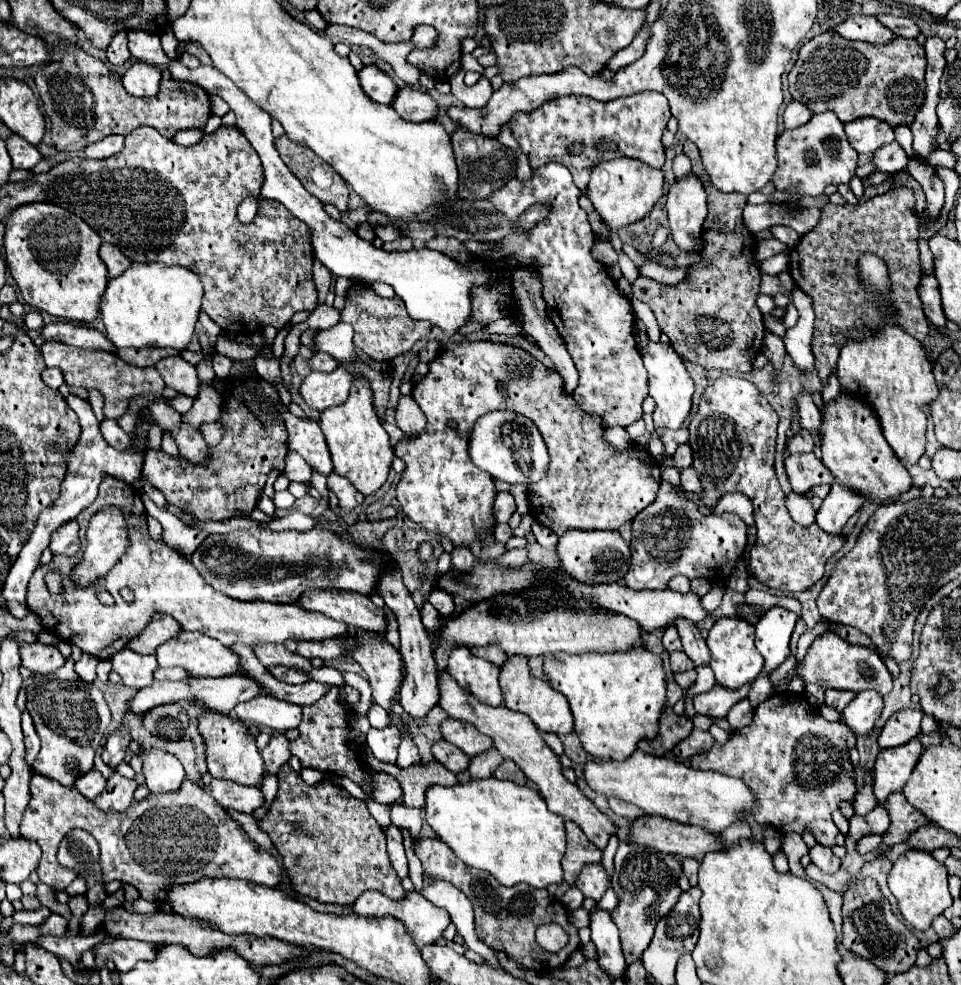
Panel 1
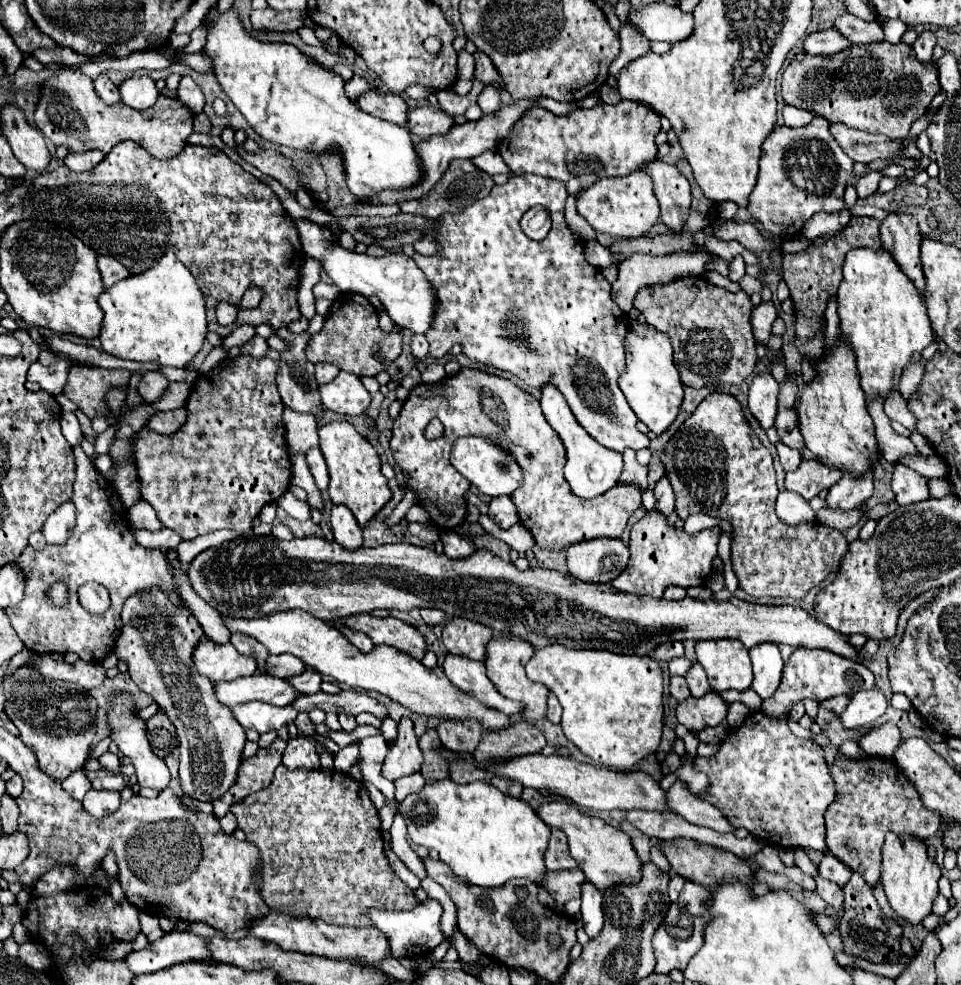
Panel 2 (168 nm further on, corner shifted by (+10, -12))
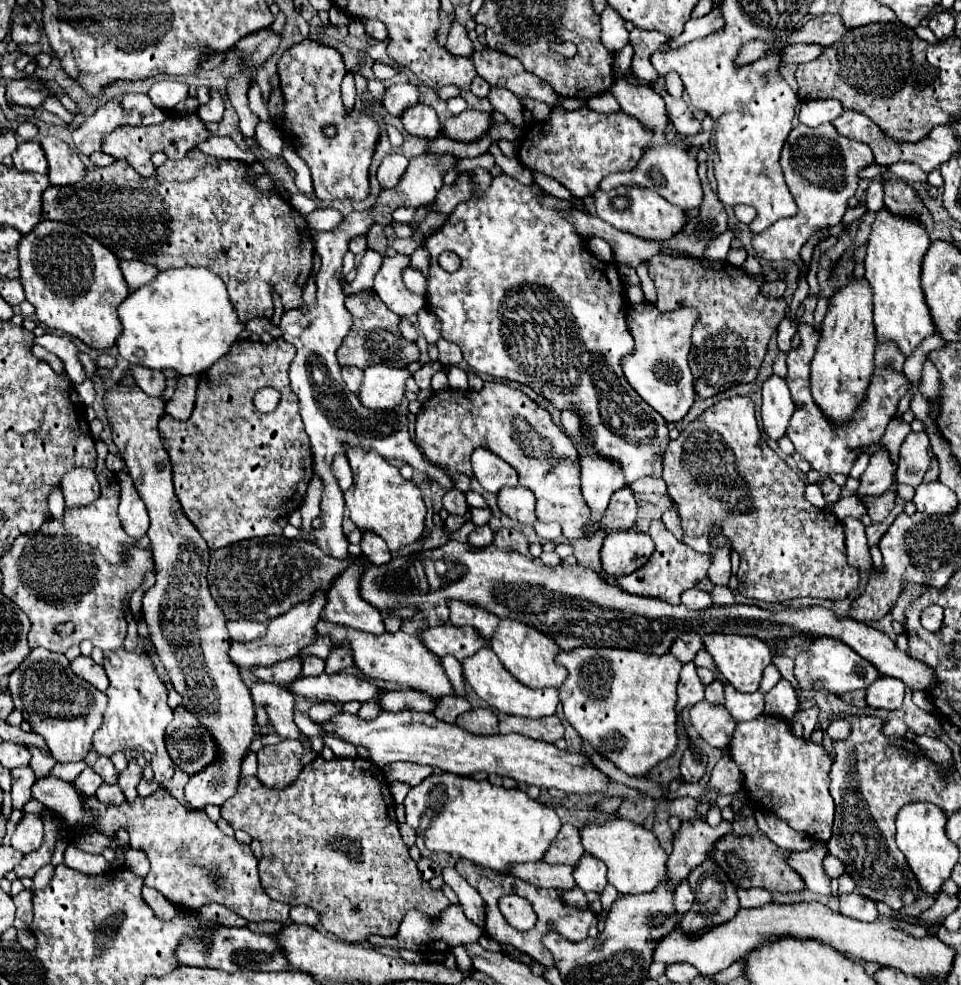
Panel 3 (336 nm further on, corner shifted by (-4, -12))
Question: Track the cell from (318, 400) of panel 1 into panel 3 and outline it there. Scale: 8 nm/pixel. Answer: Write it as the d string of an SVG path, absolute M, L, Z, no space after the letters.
M374 364L364 370L358 400L370 410L392 410L404 398L404 382L412 374L406 368L390 368Z

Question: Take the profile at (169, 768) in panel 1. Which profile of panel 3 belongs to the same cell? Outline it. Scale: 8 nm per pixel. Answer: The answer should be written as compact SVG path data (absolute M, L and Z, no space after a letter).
M138 640L138 648L134 652L126 652L124 648L118 648L114 652L104 652L104 668L110 678L110 688L106 690L108 696L108 708L104 712L104 724L94 736L94 748L110 756L112 746L126 744L126 749L140 746L142 750L148 750L152 754L152 770L156 782L166 782L174 776L174 762L166 752L164 744L164 730L168 722L172 720L172 710L166 704L166 688L156 676L152 662L142 656L144 642Z

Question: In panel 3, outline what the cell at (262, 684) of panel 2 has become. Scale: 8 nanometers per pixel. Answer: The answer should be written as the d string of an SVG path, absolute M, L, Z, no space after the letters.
M340 672L338 676L328 676L328 674L320 674L320 676L300 676L298 680L284 684L282 688L286 688L288 692L292 692L294 696L304 696L308 700L316 700L316 702L350 702L350 700L358 700L358 702L366 702L372 700L374 696L378 696L378 688L372 686L370 682L352 676L352 674L344 674Z

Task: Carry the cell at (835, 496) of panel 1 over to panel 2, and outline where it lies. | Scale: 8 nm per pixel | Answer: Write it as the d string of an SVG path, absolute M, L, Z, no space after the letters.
M868 472L868 476L844 476L838 484L834 484L828 492L826 506L830 508L842 508L842 510L854 510L860 504L864 504L874 490L874 474Z

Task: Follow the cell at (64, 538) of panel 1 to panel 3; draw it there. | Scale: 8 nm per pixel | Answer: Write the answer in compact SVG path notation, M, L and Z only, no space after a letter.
M76 470L68 472L62 478L62 494L66 508L82 508L98 500L100 484L94 476L94 470Z

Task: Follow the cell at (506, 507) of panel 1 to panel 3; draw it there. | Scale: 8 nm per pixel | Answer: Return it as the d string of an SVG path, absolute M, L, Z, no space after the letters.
M524 486L502 488L502 492L498 492L498 508L520 524L534 524L536 520L534 494Z

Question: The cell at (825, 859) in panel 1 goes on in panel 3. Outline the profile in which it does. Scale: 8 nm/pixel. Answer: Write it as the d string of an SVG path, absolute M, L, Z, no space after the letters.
M852 892L852 894L840 894L838 900L840 900L840 914L856 920L864 920L864 922L878 920L878 910L874 902L868 900L866 896Z

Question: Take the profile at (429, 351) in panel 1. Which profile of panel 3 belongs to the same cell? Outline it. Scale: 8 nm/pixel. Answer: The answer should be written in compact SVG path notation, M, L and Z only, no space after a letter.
M422 308L418 312L418 326L420 326L420 332L424 334L424 338L426 338L428 344L436 344L440 340L438 318L428 308Z

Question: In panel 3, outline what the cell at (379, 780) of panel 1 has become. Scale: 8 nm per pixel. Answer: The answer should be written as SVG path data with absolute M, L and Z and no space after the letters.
M394 762L386 766L388 782L406 782L410 786L420 784L424 778L434 774L434 768L429 765L414 764L414 762Z

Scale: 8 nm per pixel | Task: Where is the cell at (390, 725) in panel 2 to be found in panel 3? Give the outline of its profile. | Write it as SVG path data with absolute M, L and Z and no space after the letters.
M382 712L372 722L364 722L352 714L338 714L330 724L322 726L324 732L332 732L338 738L358 746L366 746L376 764L392 764L398 760L430 764L444 772L458 776L472 776L474 772L488 772L498 776L514 778L528 786L556 788L566 794L606 794L610 778L590 764L588 758L576 752L558 750L554 744L532 740L522 734L496 734L496 736L474 736L456 724L440 722L428 712Z

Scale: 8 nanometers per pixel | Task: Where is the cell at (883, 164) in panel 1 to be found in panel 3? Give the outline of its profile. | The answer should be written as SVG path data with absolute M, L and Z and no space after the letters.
M872 182L866 190L866 206L870 212L878 212L884 208L884 186L882 182Z

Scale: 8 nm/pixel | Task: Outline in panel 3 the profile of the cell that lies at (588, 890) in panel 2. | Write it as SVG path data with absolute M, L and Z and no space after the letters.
M582 856L574 870L574 880L578 880L576 886L580 886L584 892L602 894L608 884L606 866L600 860L594 860L592 856Z

